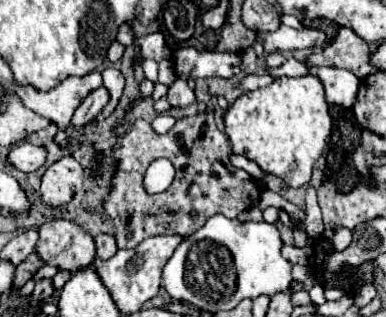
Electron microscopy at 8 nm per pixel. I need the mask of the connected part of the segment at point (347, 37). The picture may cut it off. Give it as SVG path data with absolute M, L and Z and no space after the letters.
M339 28L335 40L319 54L307 58L315 66L337 66L351 70L357 78L365 78L367 44L351 28Z

